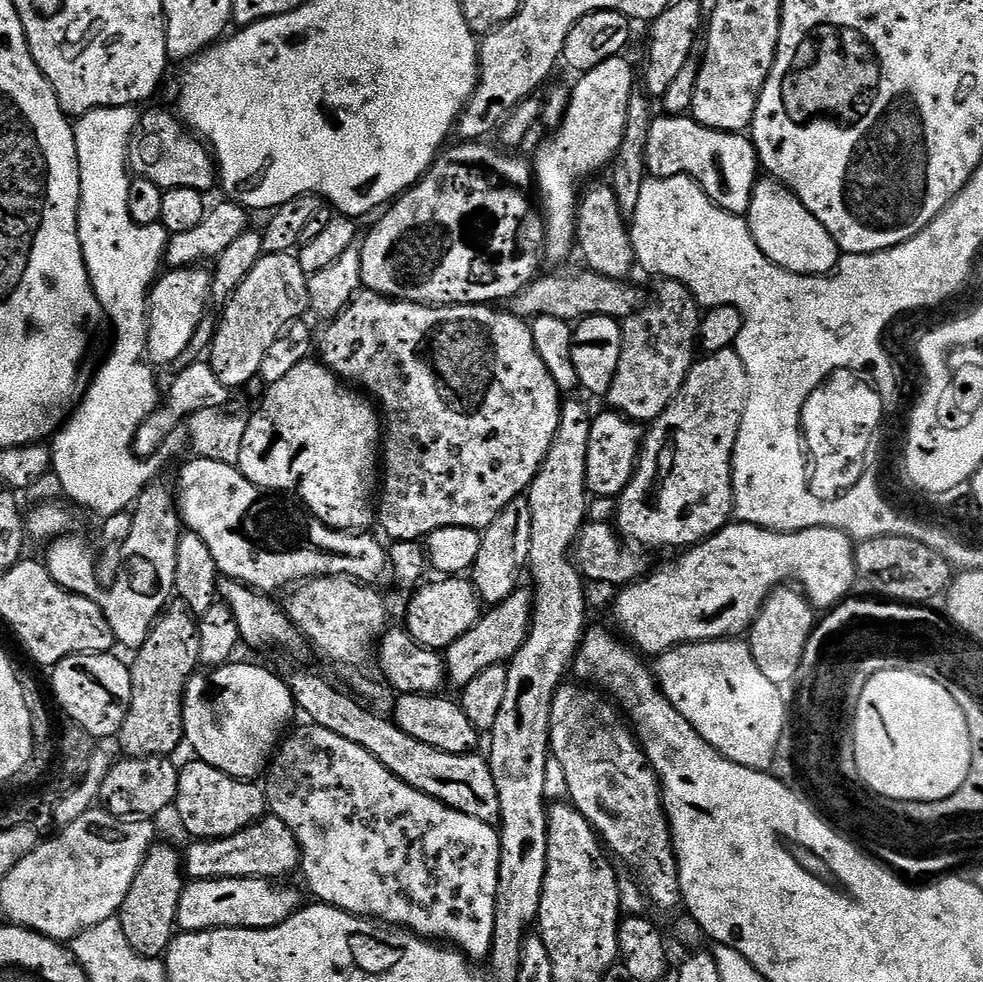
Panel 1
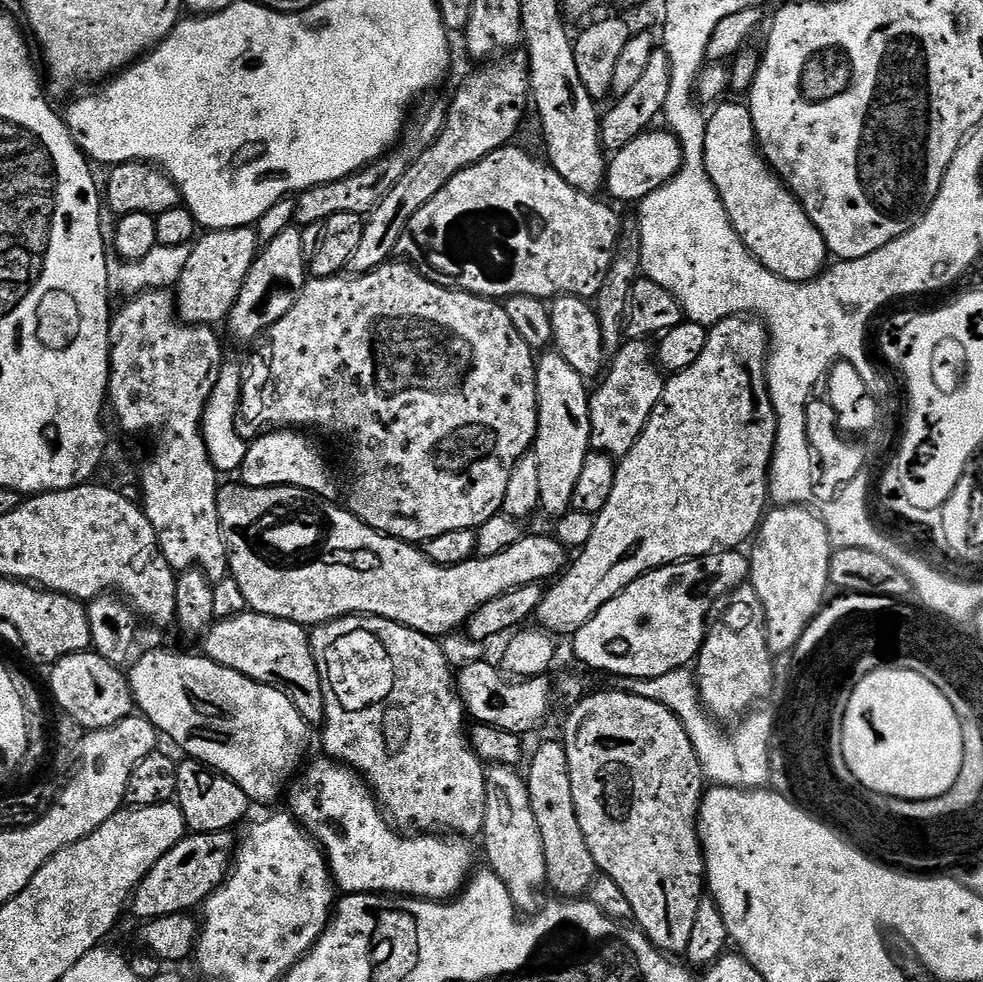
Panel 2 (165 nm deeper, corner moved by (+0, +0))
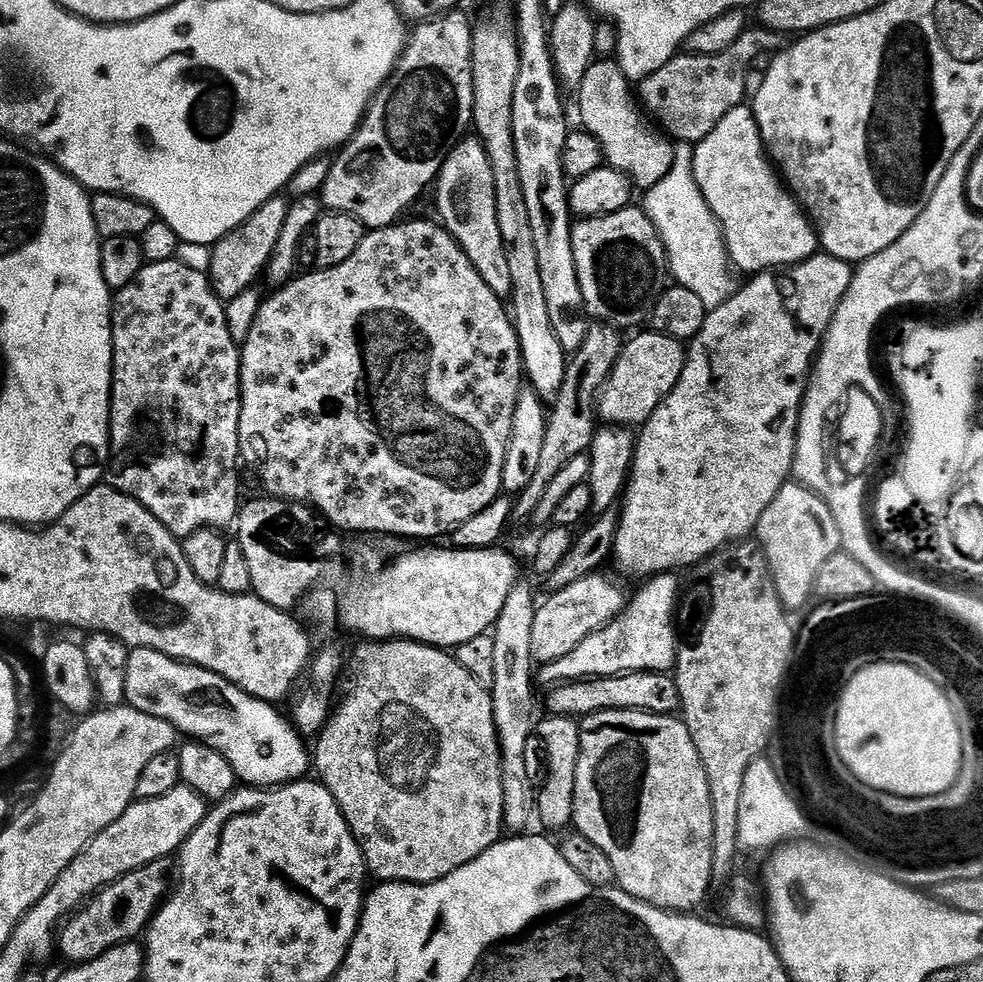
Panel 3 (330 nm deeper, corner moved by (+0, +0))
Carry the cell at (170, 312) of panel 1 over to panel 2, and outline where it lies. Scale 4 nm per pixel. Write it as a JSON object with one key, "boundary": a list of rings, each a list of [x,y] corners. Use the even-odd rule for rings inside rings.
{"boundary":[[[253,227],[213,229],[191,247],[190,259],[176,283],[177,314],[190,325],[217,325],[232,312],[234,302],[259,255],[259,233]]]}

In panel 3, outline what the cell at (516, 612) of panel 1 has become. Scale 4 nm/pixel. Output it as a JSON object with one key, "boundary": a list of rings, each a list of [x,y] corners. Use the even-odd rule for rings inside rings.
{"boundary":[[[817,254],[801,264],[791,265],[783,270],[769,270],[753,275],[745,288],[737,287],[729,300],[722,306],[711,309],[704,320],[702,330],[687,345],[684,357],[684,369],[670,394],[660,403],[658,410],[645,420],[635,437],[636,453],[632,459],[632,471],[622,493],[619,505],[620,521],[616,530],[616,541],[612,546],[611,559],[628,576],[651,578],[661,574],[672,574],[675,568],[688,568],[691,564],[707,561],[708,557],[733,542],[751,537],[756,531],[766,506],[774,502],[778,490],[789,483],[792,476],[792,463],[796,457],[796,442],[800,426],[800,407],[804,404],[804,394],[810,383],[810,369],[824,342],[830,322],[846,294],[852,281],[853,265],[847,260],[839,260],[827,254]]]}

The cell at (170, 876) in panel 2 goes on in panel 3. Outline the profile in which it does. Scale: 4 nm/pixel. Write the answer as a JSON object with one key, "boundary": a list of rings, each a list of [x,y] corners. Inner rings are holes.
{"boundary":[[[167,859],[155,860],[138,870],[127,872],[122,878],[100,889],[61,923],[58,929],[58,952],[69,960],[69,965],[85,964],[87,960],[98,958],[114,946],[135,941],[147,929],[149,920],[166,899],[164,890],[170,886],[168,863]]]}

